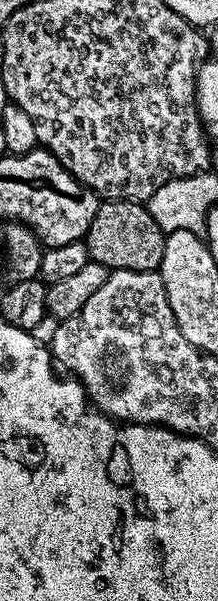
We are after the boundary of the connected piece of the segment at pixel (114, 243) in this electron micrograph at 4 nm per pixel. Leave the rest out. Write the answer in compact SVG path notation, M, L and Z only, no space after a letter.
M102 201L96 211L96 219L92 219L92 227L88 227L84 240L86 250L90 252L90 260L100 263L108 271L127 269L153 273L161 266L164 259L166 234L158 226L156 219L152 219L145 204L136 201Z

